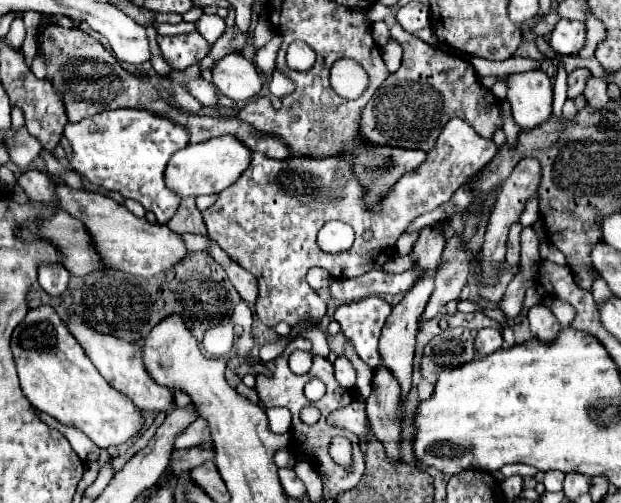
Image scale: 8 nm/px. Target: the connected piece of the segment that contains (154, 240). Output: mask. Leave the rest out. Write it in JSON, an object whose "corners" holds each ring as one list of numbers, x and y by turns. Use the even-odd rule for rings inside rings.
{"corners":[[59,184,55,188,55,196,59,196,59,208,85,222,85,228,91,234,91,244,109,270,151,278,163,270,169,270,187,254,187,248,179,234,171,232,163,224,151,224,145,218,133,216,123,204,101,192,91,192,83,188,75,190,67,184]]}

